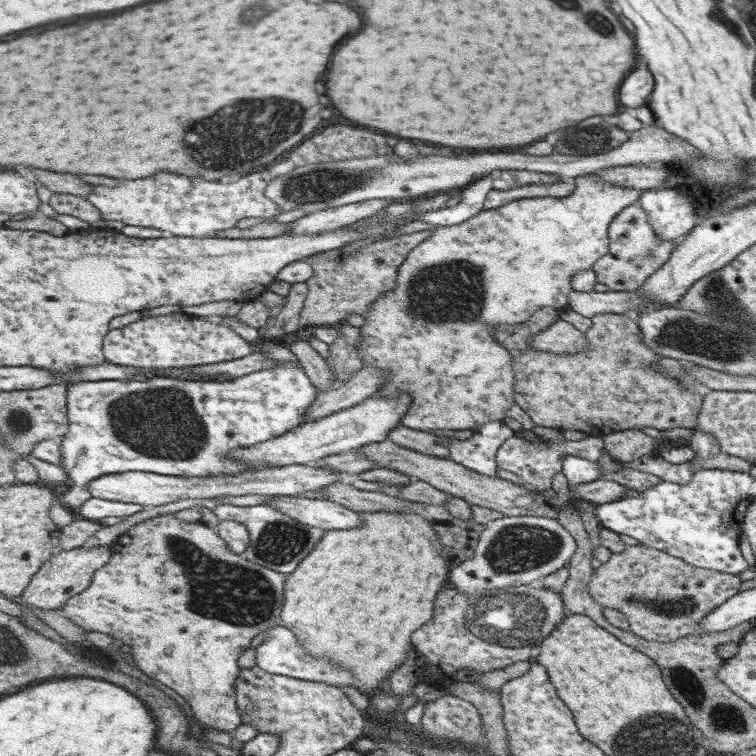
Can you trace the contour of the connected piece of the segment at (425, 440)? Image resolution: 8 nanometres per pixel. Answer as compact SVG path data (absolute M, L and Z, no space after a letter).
M399 424L386 434L387 440L396 445L417 451L421 454L447 459L448 444L443 437L438 437L427 431L413 430Z

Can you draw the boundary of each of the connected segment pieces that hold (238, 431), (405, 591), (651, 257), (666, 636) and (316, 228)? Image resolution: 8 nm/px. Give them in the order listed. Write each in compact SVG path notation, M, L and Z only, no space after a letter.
M221 316L219 320L278 364L230 381L154 376L144 382L125 379L71 383L68 387L70 429L61 445L63 458L60 466L67 472L70 483L70 487L60 495L63 505L80 510L92 498L88 484L106 474L149 471L165 476L206 477L264 469L269 466L236 460L232 450L263 444L309 422L308 410L317 390L292 347L263 339L257 328L247 326L233 316Z
M365 512L362 517L363 526L353 530L329 530L321 535L308 558L288 577L282 616L283 626L295 632L310 655L325 657L351 671L356 679L351 686L370 694L383 687L389 674L403 664L412 649L409 636L427 624L427 620L432 620L435 594L447 580L447 562L439 558L442 542L432 524L420 515Z
M626 206L608 224L608 253L601 257L599 261L595 261L591 270L595 273L596 282L607 286L610 291L632 292L633 290L639 289L645 280L648 280L657 269L660 269L664 265L664 262L668 261L669 255L673 252L677 243L683 239L683 237L677 237L673 240L660 241L654 233L653 227L649 224L646 212L641 206Z
M642 544L626 546L621 552L611 555L592 573L588 593L599 606L626 616L629 632L652 645L671 643L693 635L699 622L737 593L741 586L737 575L699 569L665 551Z
M371 198L308 213L288 223L290 227L288 234L321 234L348 226L356 220L373 216L378 210L384 209L393 201L395 200L389 198Z

